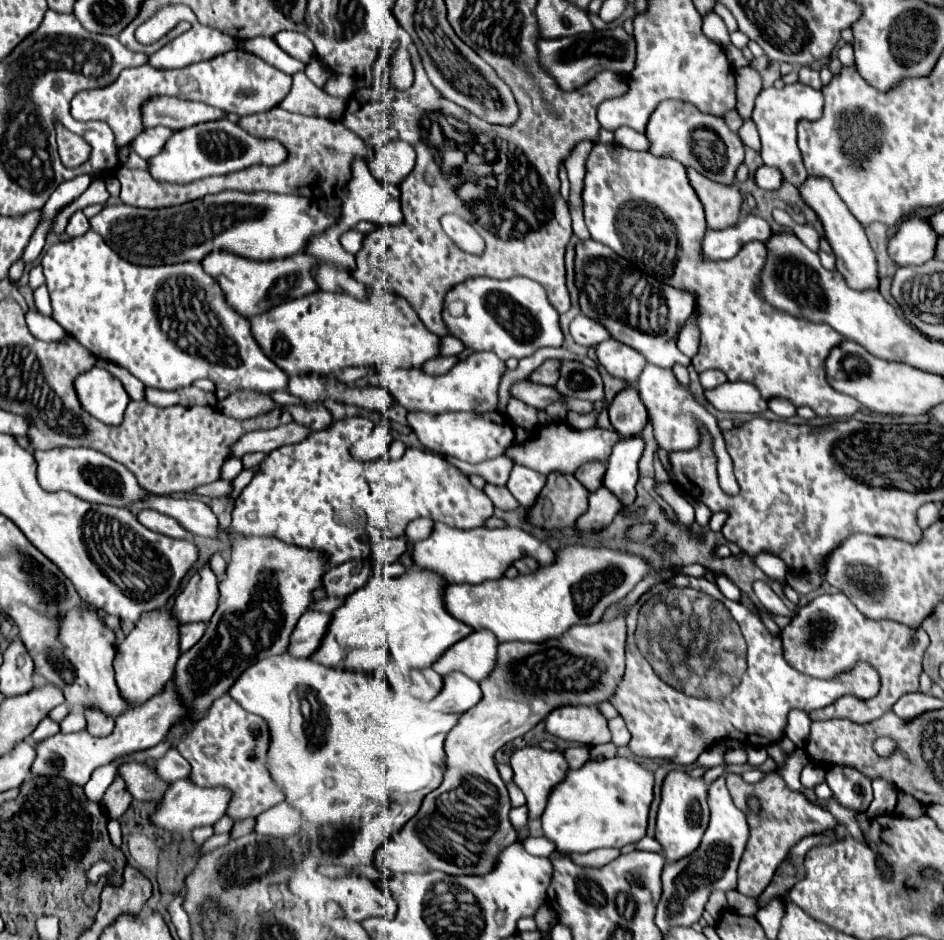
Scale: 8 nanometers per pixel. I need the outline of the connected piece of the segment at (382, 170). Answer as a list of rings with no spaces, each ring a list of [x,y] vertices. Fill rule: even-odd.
[[[401,140],[391,141],[378,150],[378,158],[368,160],[370,174],[380,184],[400,184],[414,168],[416,152]]]

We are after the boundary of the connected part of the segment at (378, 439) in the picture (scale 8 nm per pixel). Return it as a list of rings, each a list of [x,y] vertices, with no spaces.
[[[376,426],[376,430],[368,438],[364,438],[364,440],[360,440],[352,446],[352,456],[362,460],[362,462],[374,460],[374,458],[382,456],[388,450],[390,442],[392,442],[392,436],[390,436],[388,428]]]

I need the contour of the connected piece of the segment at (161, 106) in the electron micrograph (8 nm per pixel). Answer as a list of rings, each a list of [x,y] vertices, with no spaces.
[[[156,96],[144,102],[142,106],[143,124],[166,126],[173,131],[220,118],[224,118],[224,112],[218,108],[176,97]]]

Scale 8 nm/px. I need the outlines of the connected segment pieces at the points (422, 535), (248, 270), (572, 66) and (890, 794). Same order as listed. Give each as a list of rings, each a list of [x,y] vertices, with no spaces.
[[[414,520],[406,528],[406,536],[410,542],[418,542],[418,540],[426,540],[432,534],[432,530],[434,530],[432,520]]]
[[[216,250],[210,252],[204,260],[202,266],[204,270],[216,278],[226,294],[226,302],[240,312],[246,318],[252,318],[256,314],[262,314],[282,302],[312,294],[318,290],[318,284],[312,276],[312,270],[320,264],[322,260],[318,260],[316,256],[310,256],[306,252],[282,258],[282,260],[248,260],[242,256],[236,256],[232,252],[226,250]]]
[[[622,26],[608,30],[594,30],[590,34],[566,36],[556,40],[540,40],[540,64],[556,78],[562,90],[576,90],[590,82],[602,70],[614,70],[616,74],[630,74],[636,64],[636,42]]]
[[[876,780],[872,786],[874,786],[874,800],[872,800],[870,808],[866,810],[866,816],[872,818],[876,814],[892,814],[896,808],[898,790],[884,780]]]

